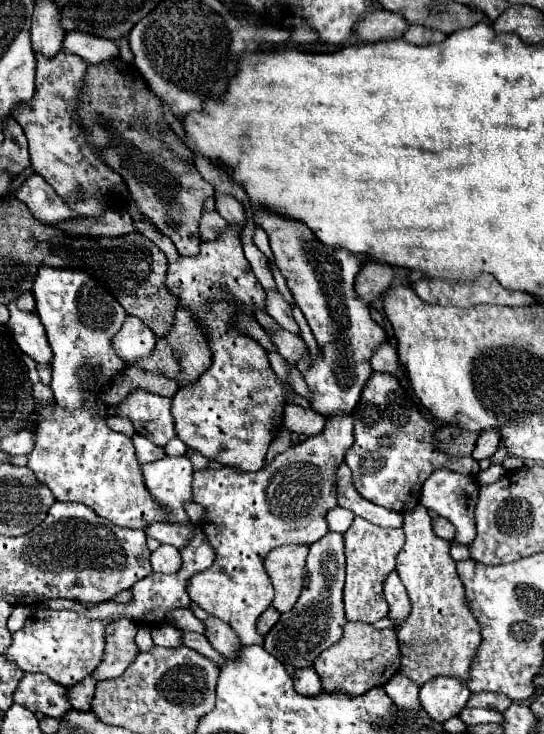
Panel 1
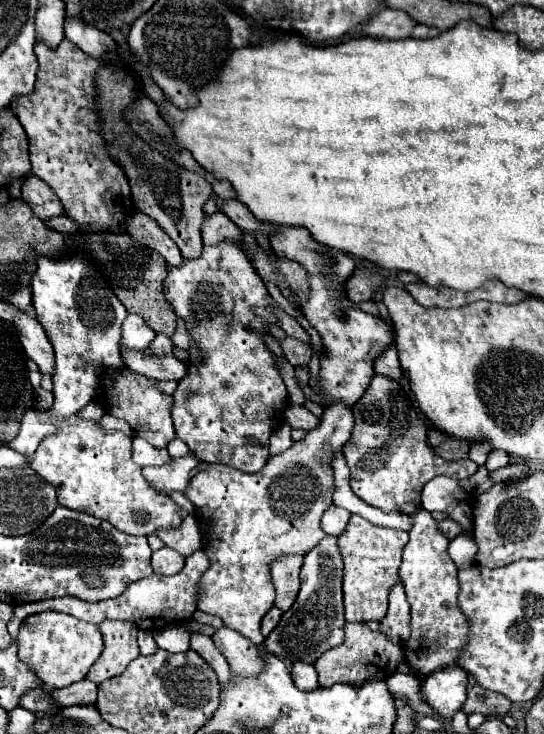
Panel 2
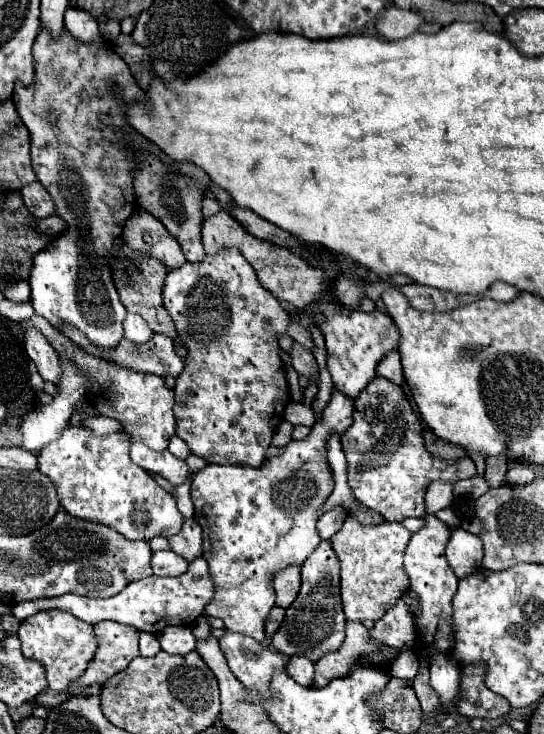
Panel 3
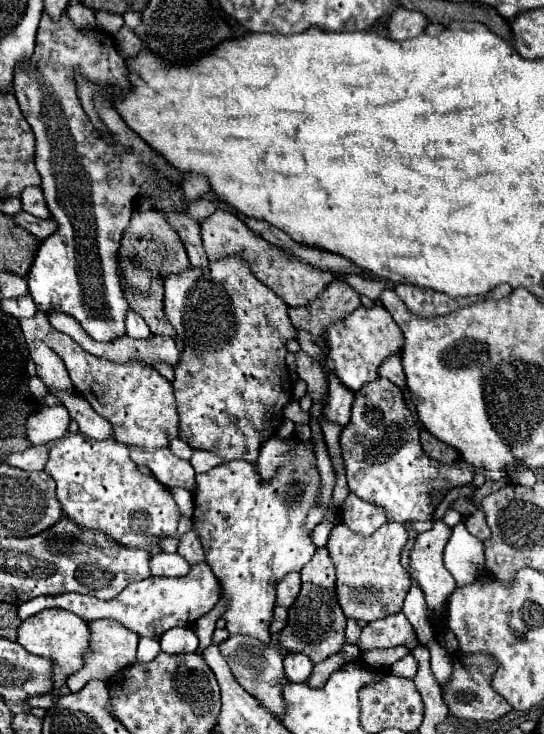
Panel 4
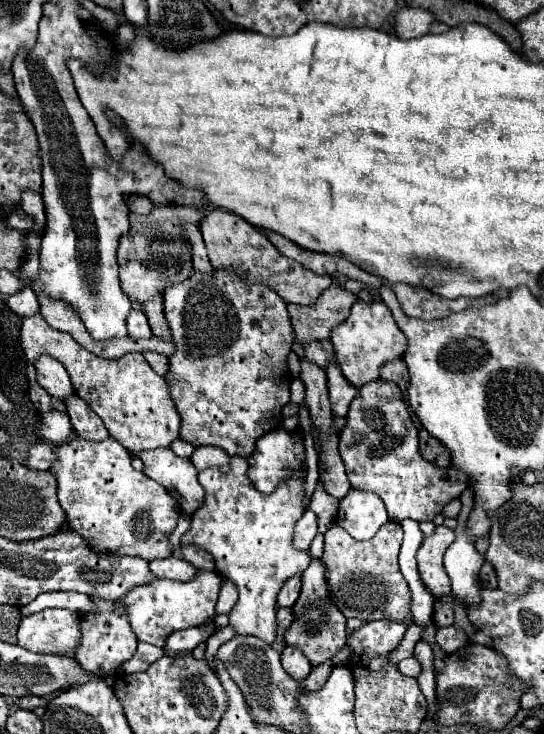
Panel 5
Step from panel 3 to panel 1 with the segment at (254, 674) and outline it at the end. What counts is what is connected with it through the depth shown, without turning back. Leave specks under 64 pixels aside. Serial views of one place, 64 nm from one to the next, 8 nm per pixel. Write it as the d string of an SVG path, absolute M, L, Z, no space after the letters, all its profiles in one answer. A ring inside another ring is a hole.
M210 614L210 616L204 620L204 626L206 626L204 636L206 636L208 642L214 646L214 650L218 650L218 652L220 652L222 656L226 656L226 658L236 656L236 652L238 652L238 648L240 648L238 636L234 636L232 628L230 628L224 620L220 620L220 618L216 618L216 616Z

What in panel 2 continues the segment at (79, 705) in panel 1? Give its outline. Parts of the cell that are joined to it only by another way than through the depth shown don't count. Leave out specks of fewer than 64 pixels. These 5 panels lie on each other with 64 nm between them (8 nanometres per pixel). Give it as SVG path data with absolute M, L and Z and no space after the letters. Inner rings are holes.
M84 678L64 690L54 690L54 700L58 700L60 706L90 706L96 702L96 684Z

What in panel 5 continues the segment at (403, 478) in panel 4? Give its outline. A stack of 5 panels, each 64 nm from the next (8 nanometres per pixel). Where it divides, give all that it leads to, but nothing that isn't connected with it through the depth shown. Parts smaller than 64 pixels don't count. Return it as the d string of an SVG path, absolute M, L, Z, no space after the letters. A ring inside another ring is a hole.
M376 380L368 382L360 388L358 396L350 404L350 412L346 416L346 426L340 432L340 456L346 466L346 474L350 480L350 486L362 492L374 492L386 506L388 518L402 522L406 518L412 518L416 522L432 520L442 508L452 500L458 498L464 488L468 486L468 474L456 468L436 468L432 462L424 460L418 450L418 430L410 418L408 406L404 404L402 392L396 384L388 380Z

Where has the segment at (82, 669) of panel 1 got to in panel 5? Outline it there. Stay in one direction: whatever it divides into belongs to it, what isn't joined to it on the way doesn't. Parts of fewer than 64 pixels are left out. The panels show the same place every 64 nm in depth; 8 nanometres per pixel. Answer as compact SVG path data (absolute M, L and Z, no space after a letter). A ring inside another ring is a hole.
M42 610L22 618L18 626L18 644L36 654L74 658L80 642L80 616L70 610Z

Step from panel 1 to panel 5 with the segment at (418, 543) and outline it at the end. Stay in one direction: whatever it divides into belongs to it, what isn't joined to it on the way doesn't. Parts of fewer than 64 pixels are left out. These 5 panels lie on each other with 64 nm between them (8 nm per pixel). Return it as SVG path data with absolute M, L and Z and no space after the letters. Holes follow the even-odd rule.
M436 526L432 536L424 536L416 554L420 580L424 582L428 592L434 596L434 600L440 600L442 596L452 592L450 576L446 574L442 564L444 550L448 544L452 544L452 540L454 540L454 530L446 526Z

